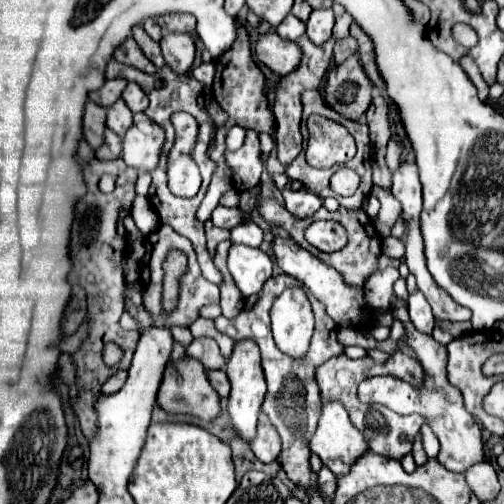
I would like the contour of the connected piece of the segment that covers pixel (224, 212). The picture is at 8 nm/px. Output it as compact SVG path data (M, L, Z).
M218 205L214 209L214 213L212 213L212 223L216 227L222 227L222 229L232 229L232 227L240 225L242 221L244 221L244 217L242 217L238 207L222 207L222 205Z

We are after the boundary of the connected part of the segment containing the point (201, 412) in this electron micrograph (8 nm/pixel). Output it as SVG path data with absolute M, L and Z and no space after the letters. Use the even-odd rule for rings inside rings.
M184 357L184 359L176 361L176 363L168 363L166 365L164 379L162 379L162 385L160 385L160 391L158 391L158 405L166 413L172 413L172 415L186 413L186 415L198 417L198 419L202 419L206 423L210 423L216 417L220 417L220 397L212 389L204 365L200 361L188 359L188 357Z

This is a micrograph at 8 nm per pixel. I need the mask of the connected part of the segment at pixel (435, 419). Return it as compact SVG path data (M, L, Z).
M404 301L396 303L394 317L398 317L404 323L406 343L408 343L408 347L414 349L416 359L422 363L422 367L426 371L426 387L416 389L416 387L412 387L412 385L408 385L407 382L396 377L369 377L360 383L358 399L362 403L380 403L380 405L386 405L388 409L396 411L398 415L412 415L412 413L424 415L428 419L430 427L432 427L432 431L440 439L440 445L442 445L442 449L438 453L438 461L446 469L450 469L454 473L464 473L468 467L486 461L486 457L484 457L484 447L482 447L480 425L466 411L462 393L454 385L450 385L450 381L448 381L448 373L446 373L448 353L446 353L446 347L436 343L432 339L432 335L424 335L424 333L414 329L414 325L412 325L412 321L408 317Z

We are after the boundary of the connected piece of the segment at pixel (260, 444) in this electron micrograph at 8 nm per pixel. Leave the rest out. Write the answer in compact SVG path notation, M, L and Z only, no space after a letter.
M260 413L260 417L258 417L258 433L252 441L248 441L248 445L262 463L276 461L280 447L282 447L280 437L264 413Z

